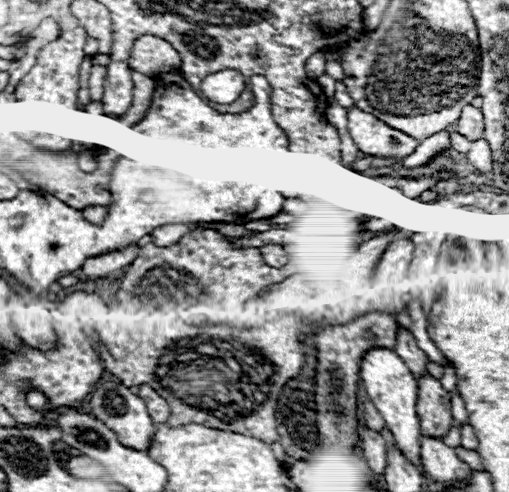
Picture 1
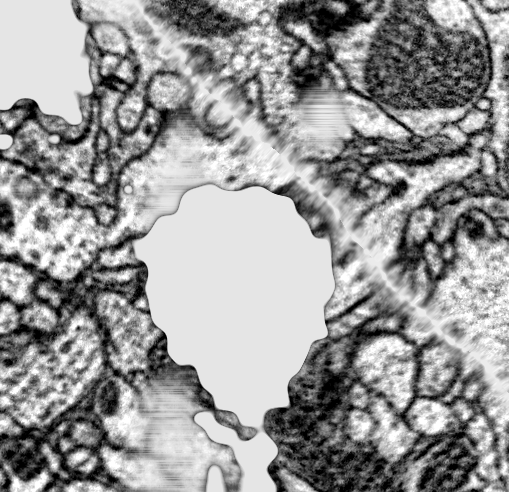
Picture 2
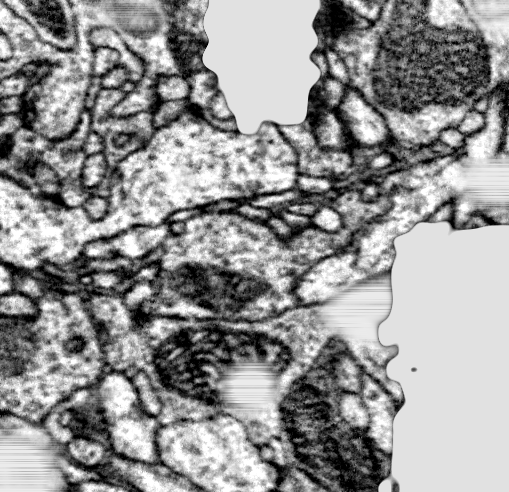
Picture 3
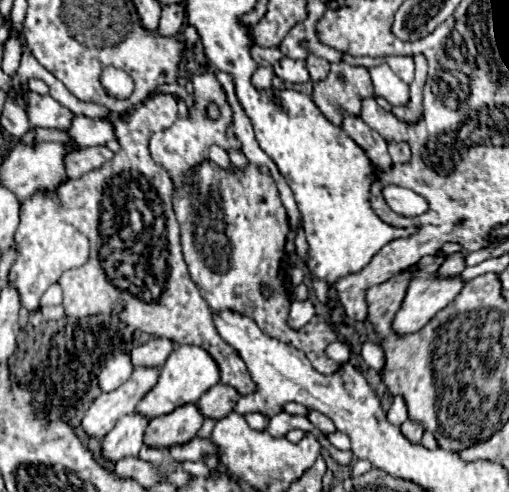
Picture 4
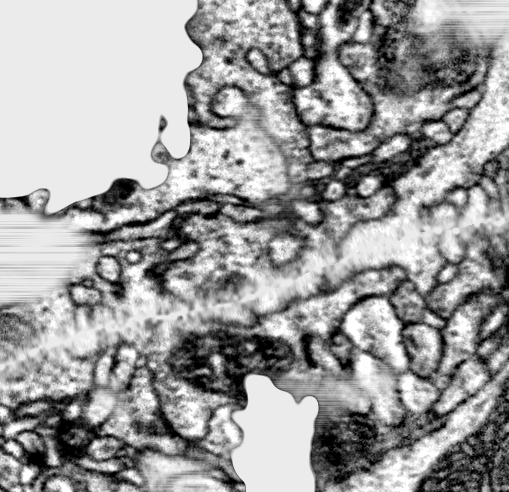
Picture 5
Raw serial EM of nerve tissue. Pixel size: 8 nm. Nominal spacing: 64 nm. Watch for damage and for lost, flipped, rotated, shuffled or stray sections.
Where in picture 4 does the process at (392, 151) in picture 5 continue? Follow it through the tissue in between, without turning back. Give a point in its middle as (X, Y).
(374, 357)

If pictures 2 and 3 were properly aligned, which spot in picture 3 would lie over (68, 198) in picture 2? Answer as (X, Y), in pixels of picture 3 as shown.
(57, 200)

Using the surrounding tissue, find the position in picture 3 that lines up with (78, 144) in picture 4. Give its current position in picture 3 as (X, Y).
(126, 397)

